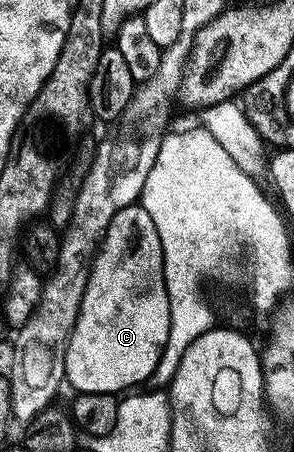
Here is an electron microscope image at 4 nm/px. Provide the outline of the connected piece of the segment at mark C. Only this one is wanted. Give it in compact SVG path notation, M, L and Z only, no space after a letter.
M140 205L119 209L119 213L111 217L111 225L107 225L107 233L101 238L101 247L93 259L87 289L83 293L79 317L69 338L65 358L68 386L73 386L77 393L117 395L148 384L151 373L155 373L155 365L159 365L170 329L171 309L163 277L163 249L159 245L155 221L151 221L147 209Z

